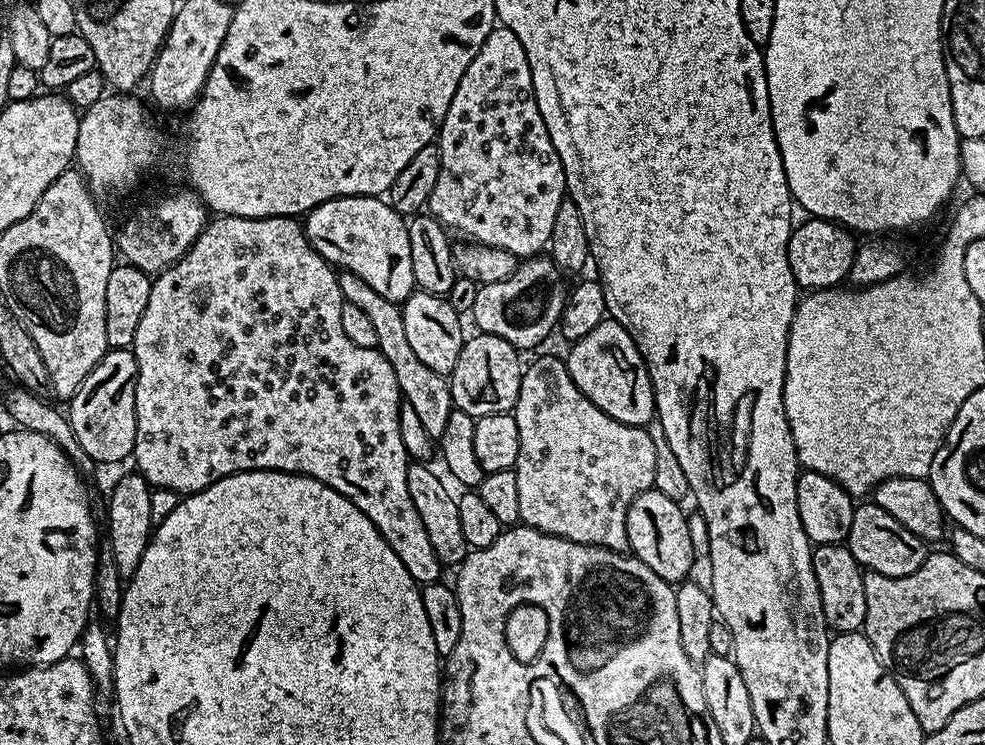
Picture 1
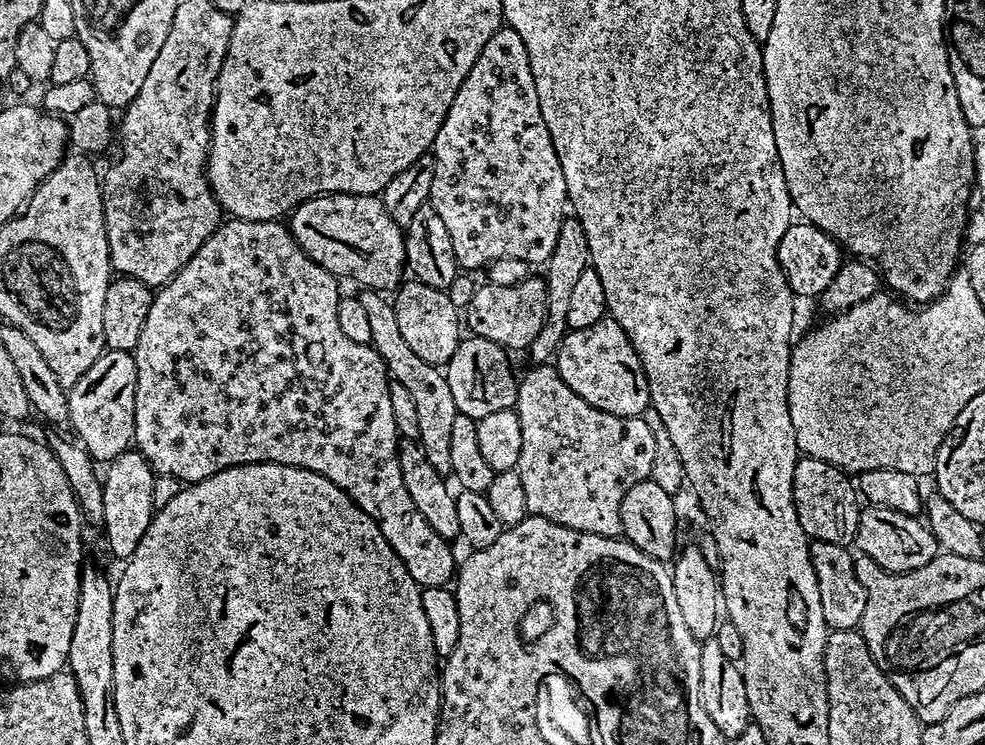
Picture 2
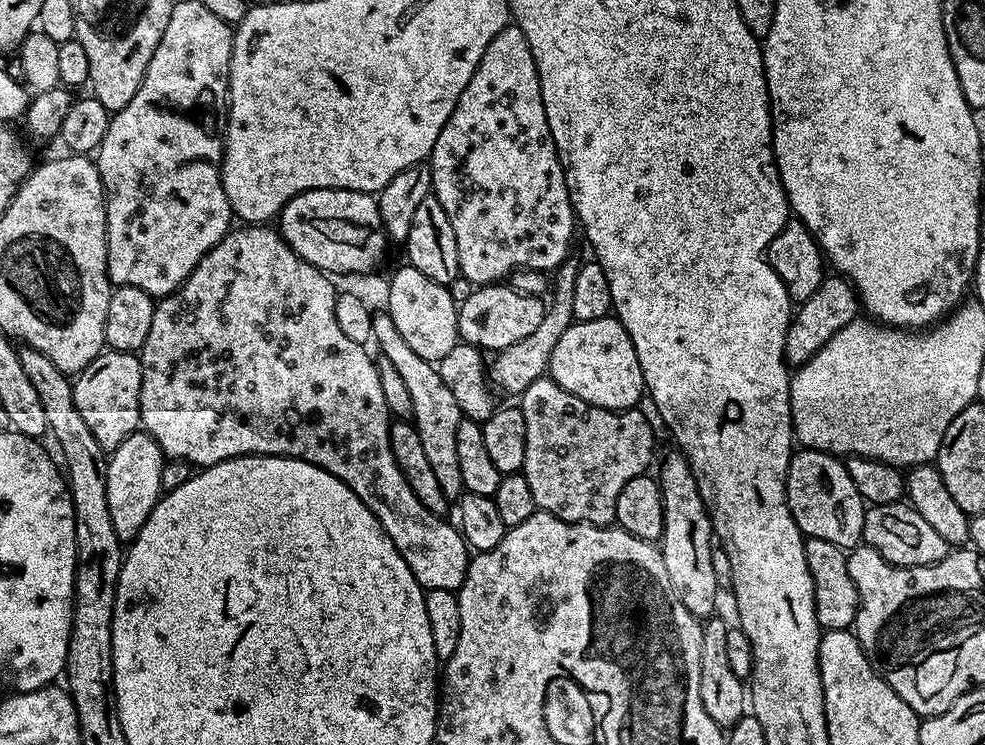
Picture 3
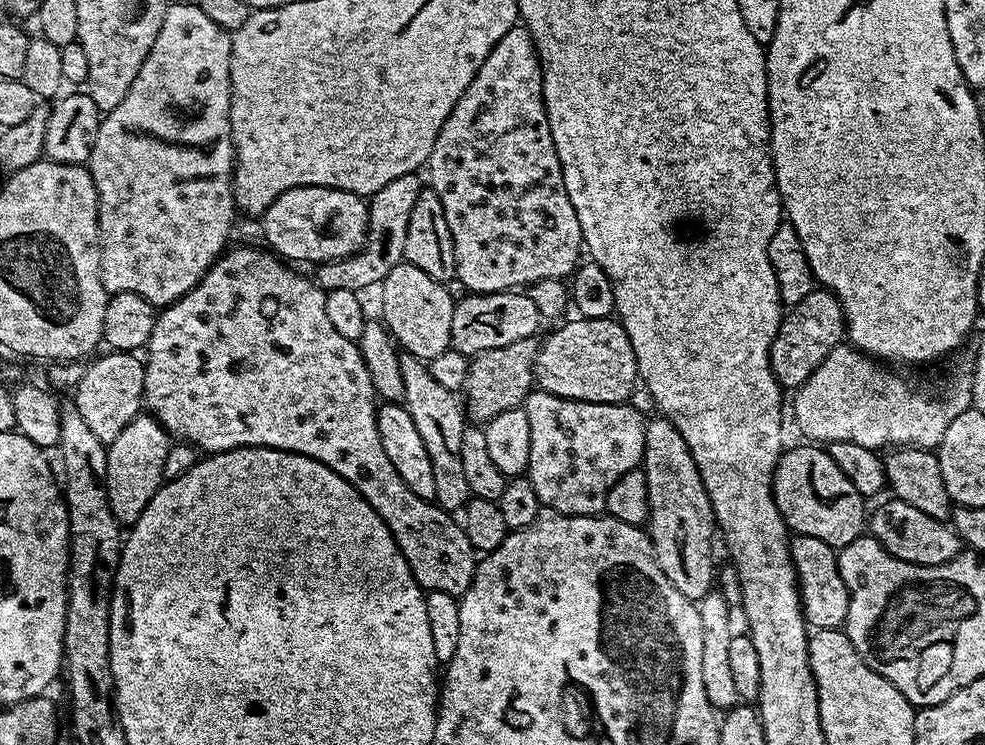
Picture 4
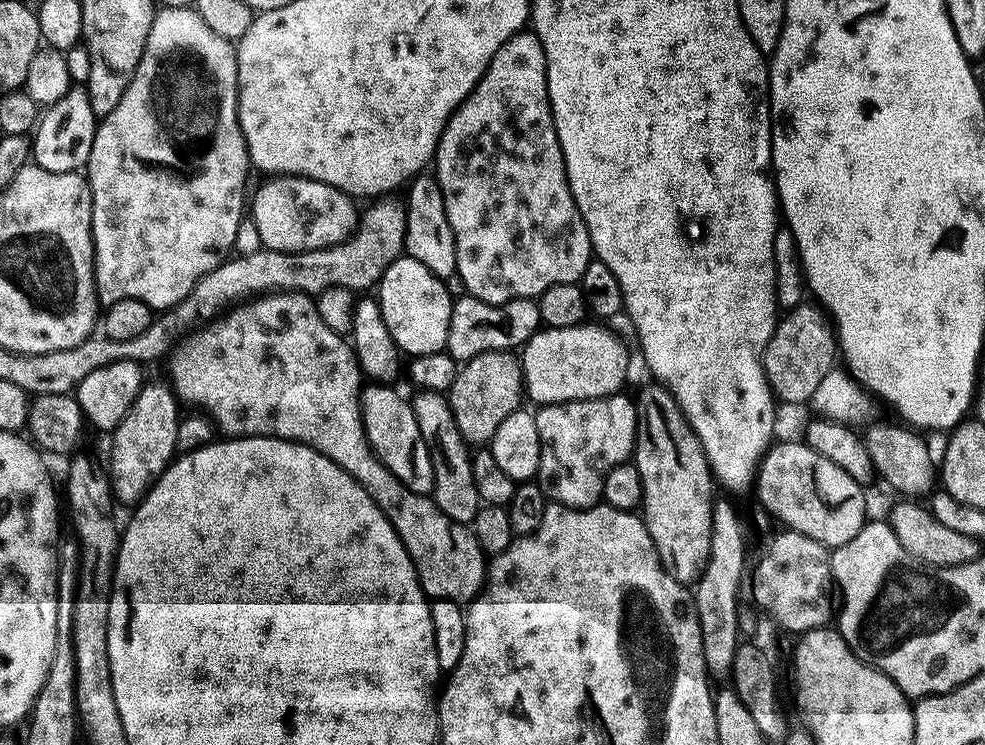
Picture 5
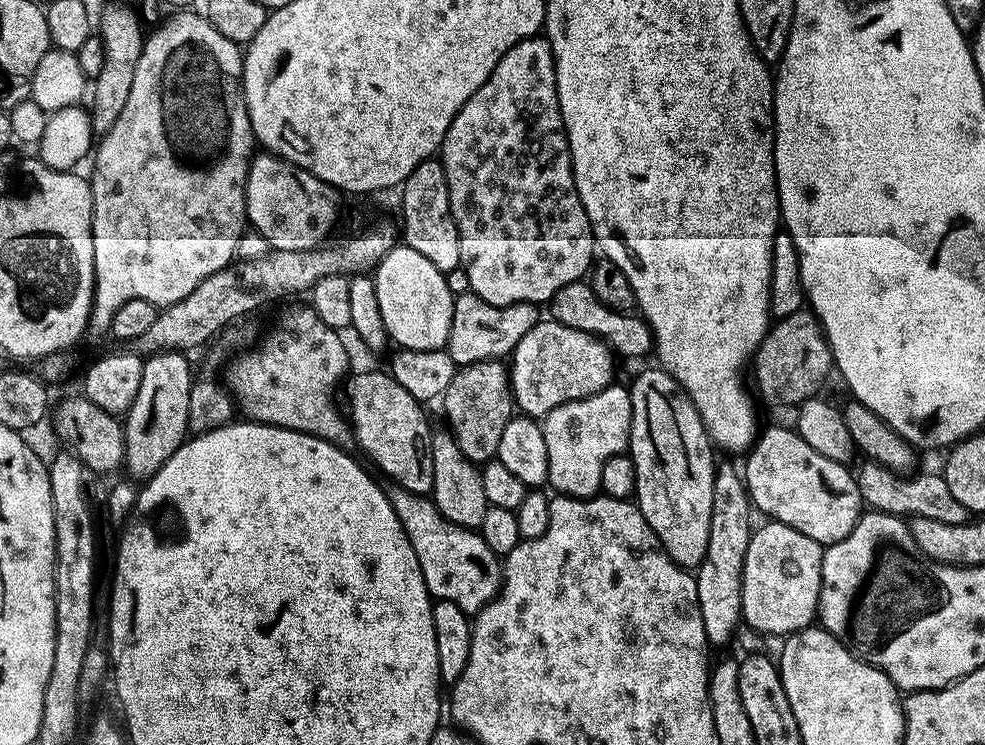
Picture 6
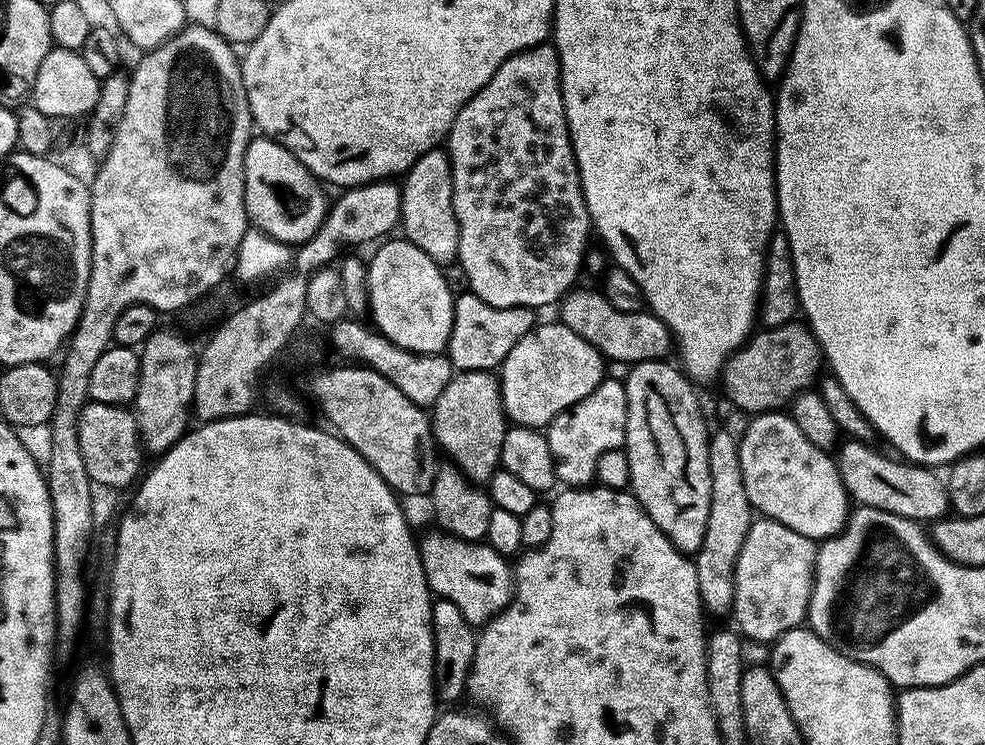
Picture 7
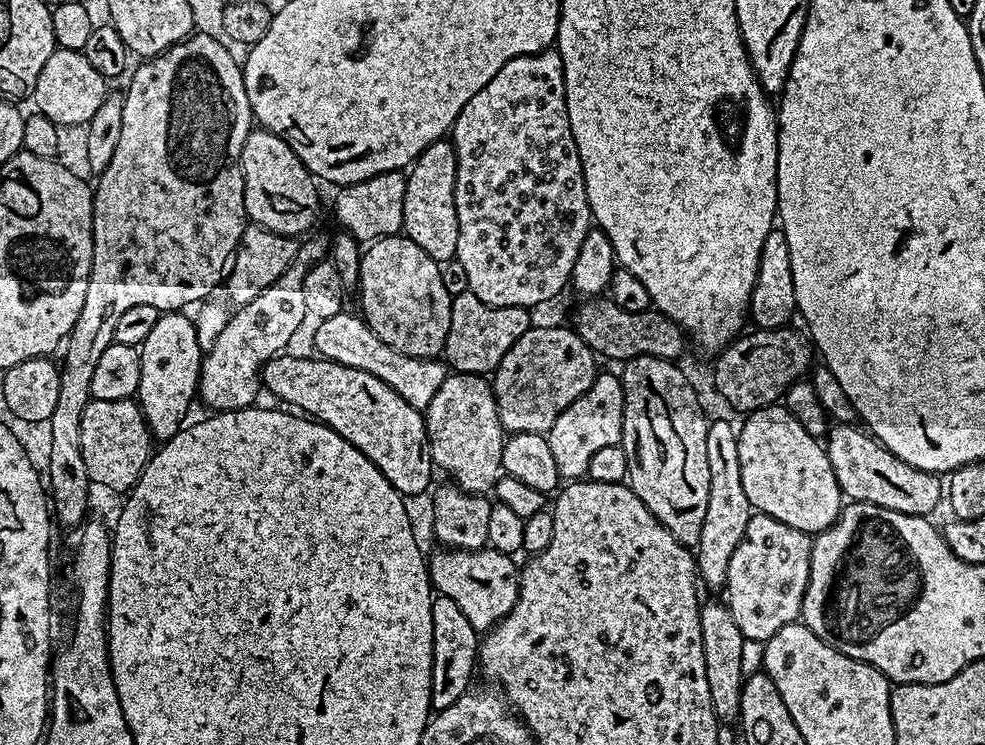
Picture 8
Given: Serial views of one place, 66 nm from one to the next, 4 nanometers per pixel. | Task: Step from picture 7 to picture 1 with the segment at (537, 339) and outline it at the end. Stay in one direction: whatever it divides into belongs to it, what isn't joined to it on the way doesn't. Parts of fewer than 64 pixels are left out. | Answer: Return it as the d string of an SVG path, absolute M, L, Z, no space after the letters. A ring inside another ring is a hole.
M605 318L601 324L594 326L594 330L590 330L590 334L586 334L586 338L575 341L569 348L572 349L569 350L568 356L566 355L566 363L570 370L570 378L574 378L574 386L578 386L578 390L582 390L582 394L586 394L586 398L590 398L594 406L598 406L598 410L610 414L610 418L623 424L648 426L653 423L656 414L656 399L650 382L648 366L634 338L630 338L628 331L618 321Z

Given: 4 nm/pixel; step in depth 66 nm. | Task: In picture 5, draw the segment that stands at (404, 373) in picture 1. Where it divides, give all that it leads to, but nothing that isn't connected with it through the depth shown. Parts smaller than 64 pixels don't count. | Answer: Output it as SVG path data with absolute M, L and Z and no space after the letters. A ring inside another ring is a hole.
M427 390L417 391L416 394L416 397L411 397L410 403L414 410L414 418L418 418L418 430L422 430L422 438L426 438L434 470L434 486L430 495L436 505L454 522L471 525L472 519L482 507L478 486L474 486L472 452L458 430L458 422L454 422L447 395Z

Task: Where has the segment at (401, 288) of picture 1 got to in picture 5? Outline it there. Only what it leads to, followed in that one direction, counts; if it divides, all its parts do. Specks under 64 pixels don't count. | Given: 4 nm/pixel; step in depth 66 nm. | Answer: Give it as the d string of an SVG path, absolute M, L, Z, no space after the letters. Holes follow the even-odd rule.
M305 176L272 178L250 200L250 219L256 223L261 245L275 252L309 252L342 244L358 227L357 201L329 184L308 180Z

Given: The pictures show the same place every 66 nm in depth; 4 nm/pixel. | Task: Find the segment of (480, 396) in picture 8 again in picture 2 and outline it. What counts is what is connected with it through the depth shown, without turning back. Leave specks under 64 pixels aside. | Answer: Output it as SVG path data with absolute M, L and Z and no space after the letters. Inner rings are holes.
M565 215L562 226L558 226L558 238L554 241L554 254L550 254L546 265L548 273L543 273L542 276L548 294L546 318L542 322L542 330L538 330L538 338L534 338L534 342L526 349L526 356L532 359L533 365L547 364L559 352L564 333L569 331L566 313L572 288L582 275L582 270L590 267L591 259L590 242L586 242L586 230L582 230L582 222L577 220L575 215Z

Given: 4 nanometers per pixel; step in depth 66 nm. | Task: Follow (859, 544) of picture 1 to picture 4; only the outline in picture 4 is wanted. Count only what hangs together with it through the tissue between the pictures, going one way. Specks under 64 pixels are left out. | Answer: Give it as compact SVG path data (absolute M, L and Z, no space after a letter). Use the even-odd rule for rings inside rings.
M888 498L885 504L880 504L870 512L870 535L894 558L905 560L911 564L945 564L961 555L962 541L951 523L930 518L930 514L922 514L922 510L910 506L906 502L895 498Z

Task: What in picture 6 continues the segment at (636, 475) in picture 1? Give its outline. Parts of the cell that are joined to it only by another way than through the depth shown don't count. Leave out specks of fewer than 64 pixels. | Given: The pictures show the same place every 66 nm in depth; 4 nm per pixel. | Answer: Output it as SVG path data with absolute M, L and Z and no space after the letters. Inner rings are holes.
M613 382L596 396L581 400L571 400L562 406L554 406L542 417L542 427L546 438L546 458L548 459L547 483L552 484L553 493L570 496L578 500L589 499L600 492L602 466L615 456L623 456L629 451L628 439L632 429L632 394L627 387Z

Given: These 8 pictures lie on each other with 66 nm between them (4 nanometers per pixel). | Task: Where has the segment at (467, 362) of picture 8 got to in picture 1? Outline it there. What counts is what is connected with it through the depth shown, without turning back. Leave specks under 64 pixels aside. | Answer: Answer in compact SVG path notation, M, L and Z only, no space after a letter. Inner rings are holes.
M537 254L525 259L504 281L479 285L470 319L477 324L480 332L506 338L506 342L513 344L517 350L536 348L551 332L557 331L570 291L569 285L564 285L560 279L559 266L547 255Z

